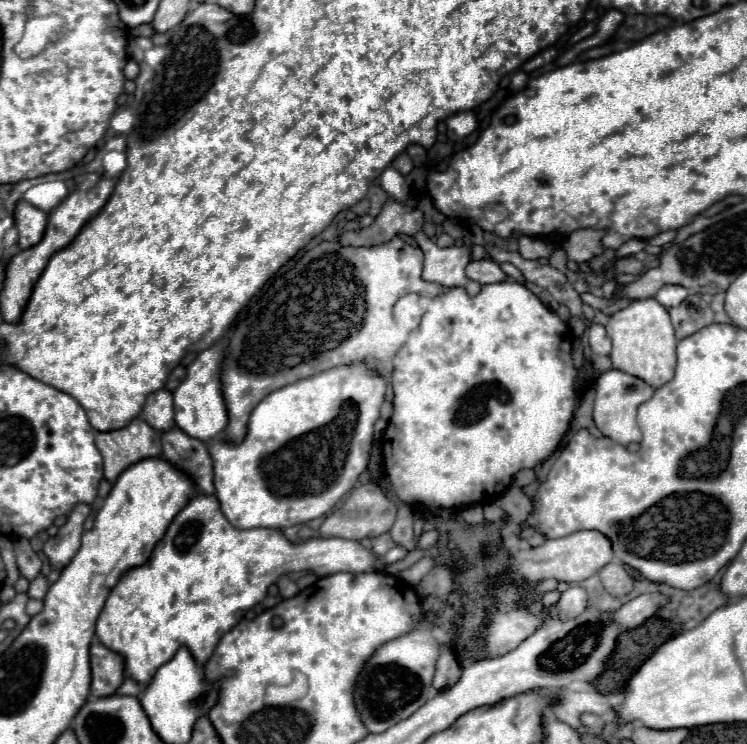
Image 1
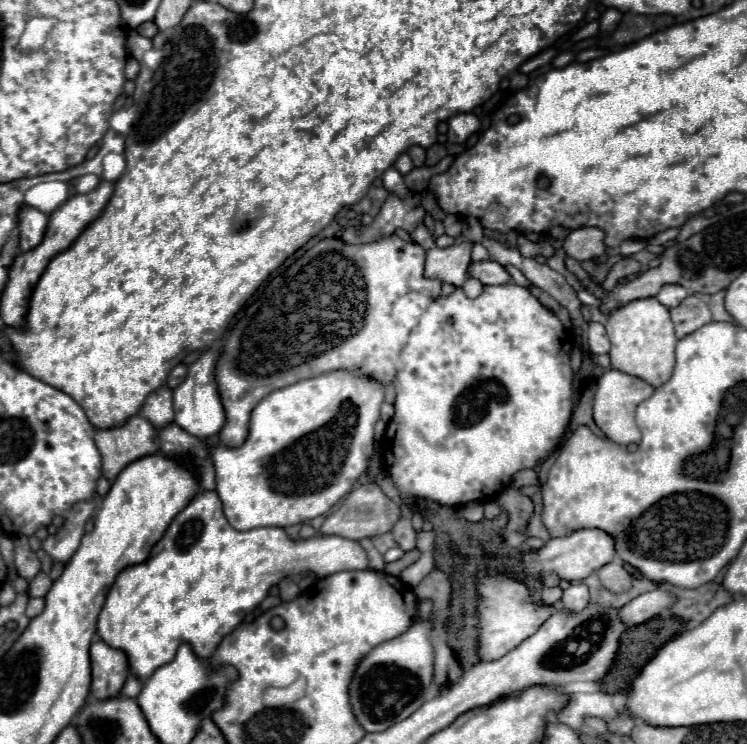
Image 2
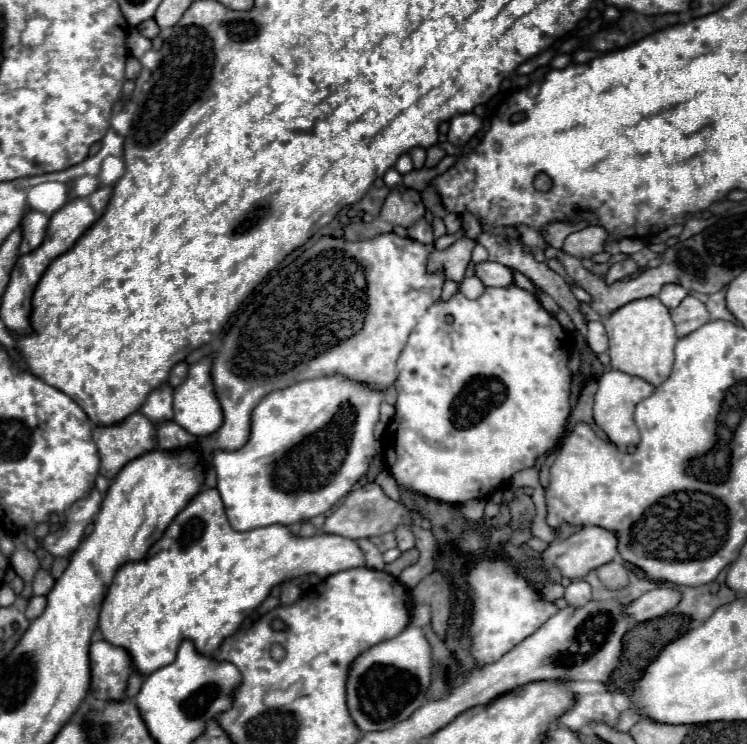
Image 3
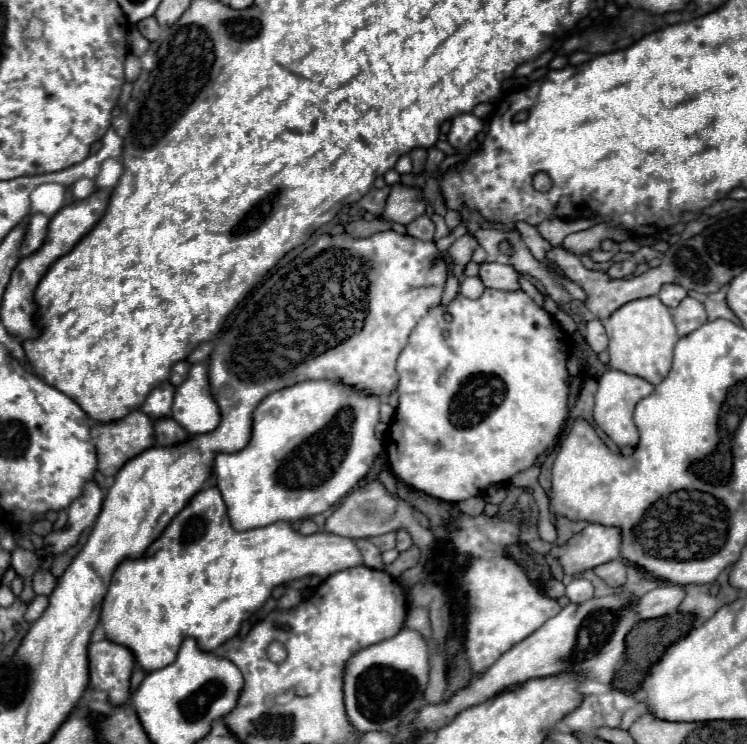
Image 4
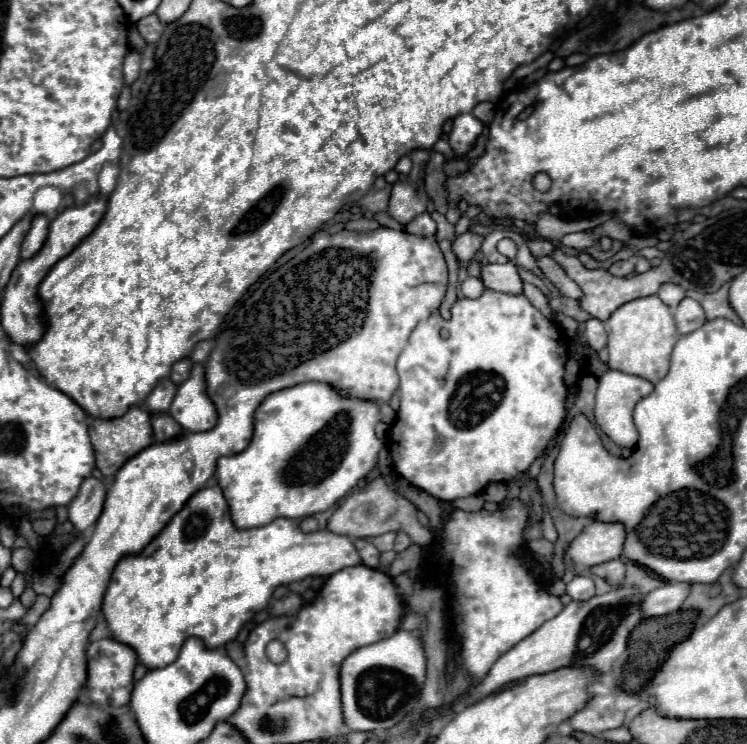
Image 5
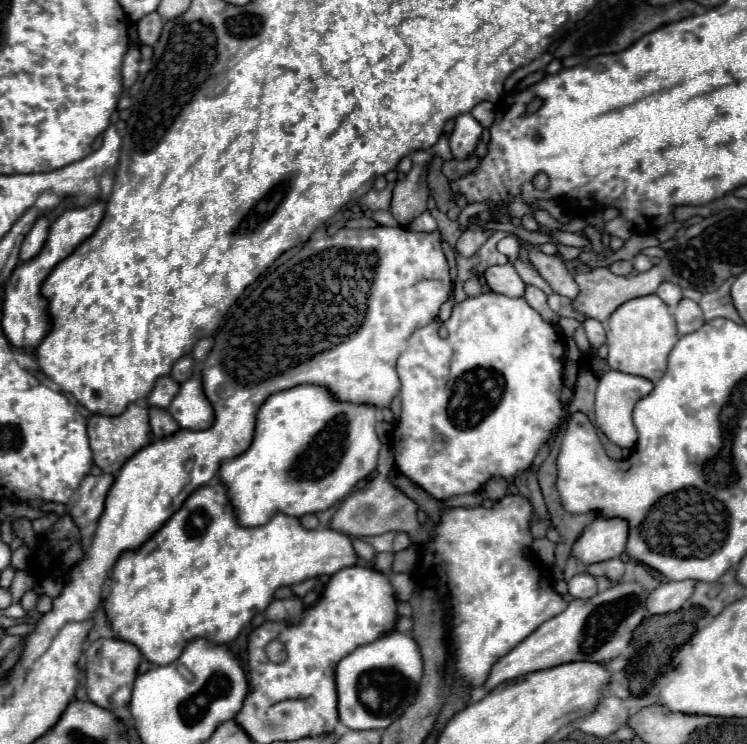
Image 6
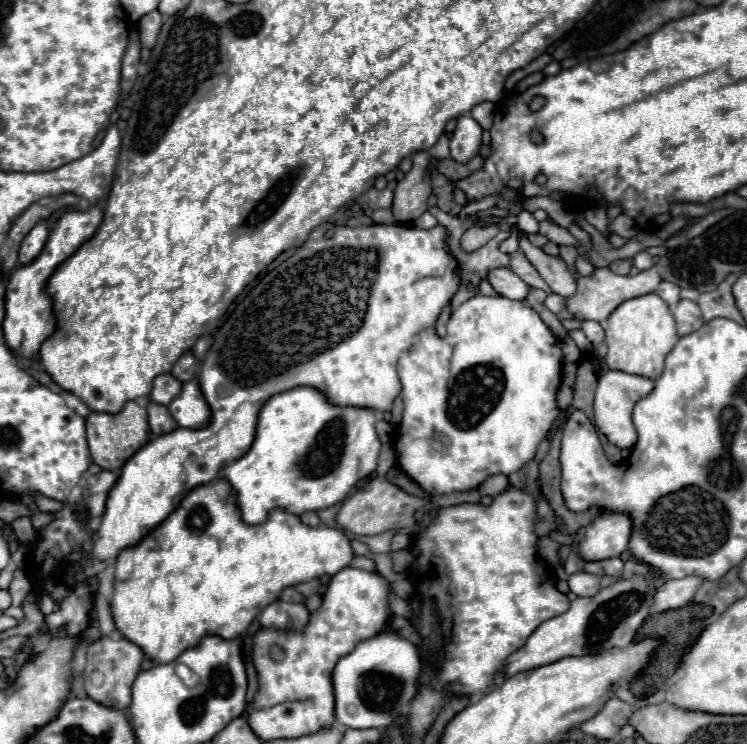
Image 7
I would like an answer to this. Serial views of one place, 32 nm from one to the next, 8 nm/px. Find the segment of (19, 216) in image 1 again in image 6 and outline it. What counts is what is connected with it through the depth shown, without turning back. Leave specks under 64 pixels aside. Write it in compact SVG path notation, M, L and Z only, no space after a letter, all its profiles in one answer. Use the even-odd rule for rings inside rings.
M42 216L40 220L36 220L34 228L28 232L28 236L26 236L24 242L22 242L22 248L20 248L20 262L32 260L32 258L40 252L40 248L44 246L46 236L48 236L48 218Z

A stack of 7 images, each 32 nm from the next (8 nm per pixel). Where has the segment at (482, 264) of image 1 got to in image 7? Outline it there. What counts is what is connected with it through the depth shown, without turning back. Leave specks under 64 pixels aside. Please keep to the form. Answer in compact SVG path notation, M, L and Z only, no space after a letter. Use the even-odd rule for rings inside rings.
M496 268L490 270L490 284L494 286L494 290L510 300L526 300L530 286L526 282L522 282L514 272L510 272L508 268Z

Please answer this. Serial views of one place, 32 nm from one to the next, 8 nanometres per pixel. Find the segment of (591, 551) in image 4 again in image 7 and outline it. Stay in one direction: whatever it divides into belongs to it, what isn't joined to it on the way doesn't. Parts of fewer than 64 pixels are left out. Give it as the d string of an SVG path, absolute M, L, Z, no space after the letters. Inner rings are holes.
M602 512L588 524L584 540L576 544L584 560L604 560L620 556L632 536L632 518L622 512Z

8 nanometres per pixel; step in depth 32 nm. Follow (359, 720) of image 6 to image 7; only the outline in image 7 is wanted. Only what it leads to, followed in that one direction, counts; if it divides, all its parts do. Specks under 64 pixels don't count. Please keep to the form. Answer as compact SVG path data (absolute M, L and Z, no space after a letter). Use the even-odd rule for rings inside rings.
M396 632L376 634L374 638L358 642L350 654L338 660L332 672L336 724L348 728L386 728L404 714L414 700L420 670L422 662L416 646Z

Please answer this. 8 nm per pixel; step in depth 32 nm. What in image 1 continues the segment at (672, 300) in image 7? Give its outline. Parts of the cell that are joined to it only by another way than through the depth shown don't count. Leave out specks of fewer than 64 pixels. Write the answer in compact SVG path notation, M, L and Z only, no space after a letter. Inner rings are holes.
M668 284L668 286L660 288L660 292L658 292L654 298L656 298L662 306L672 308L672 306L678 306L688 294L690 294L690 292L688 292L684 286L672 286L672 284Z

